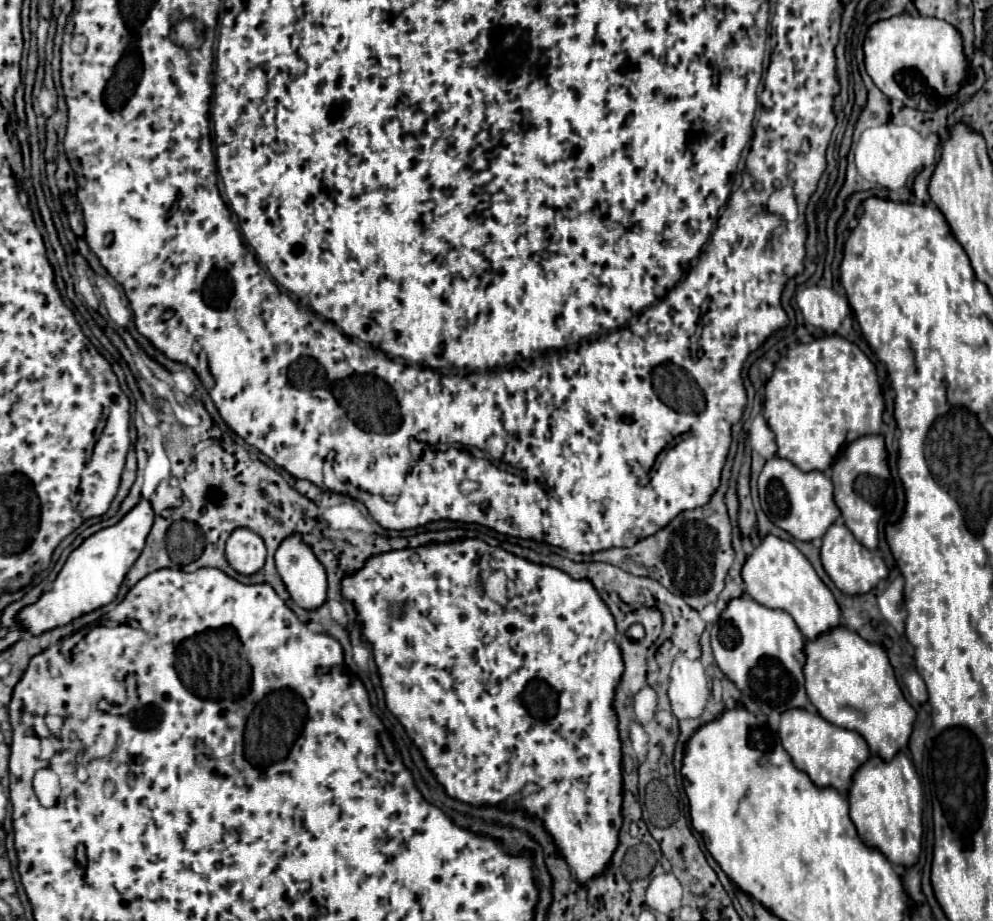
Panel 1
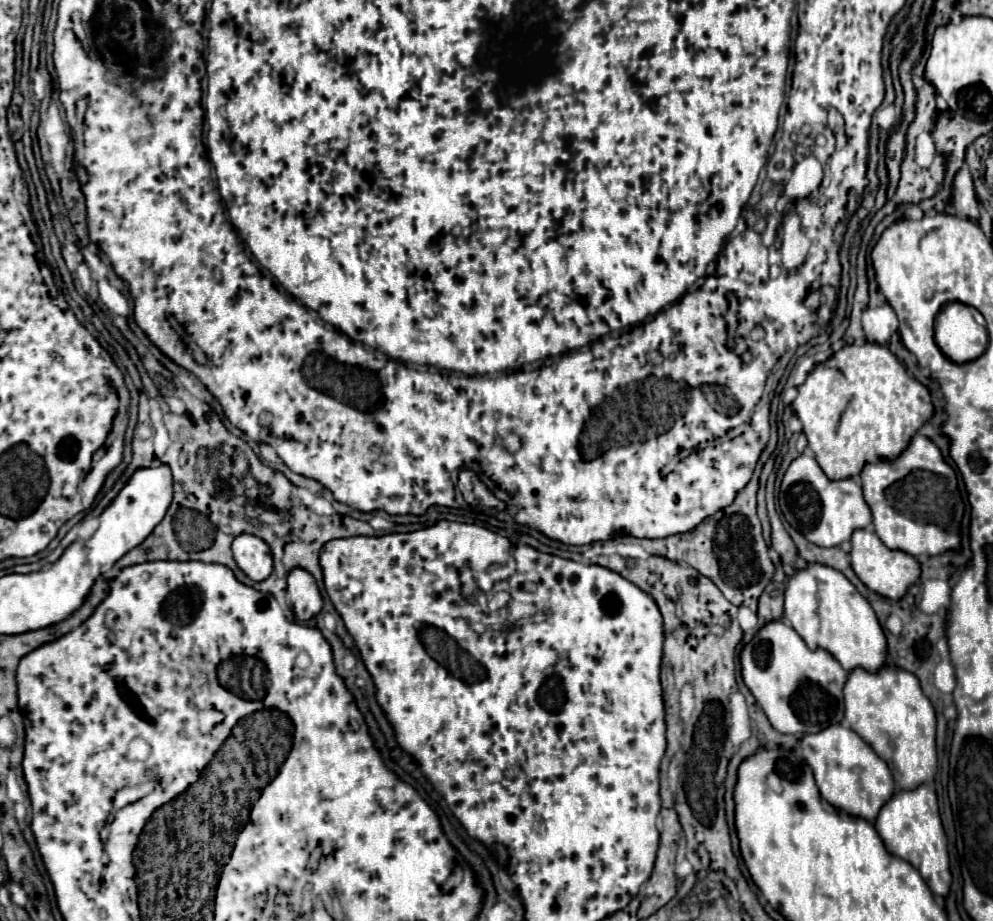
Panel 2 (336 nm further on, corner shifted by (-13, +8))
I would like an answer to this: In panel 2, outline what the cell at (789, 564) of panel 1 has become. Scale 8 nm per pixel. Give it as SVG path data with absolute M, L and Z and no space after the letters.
M814 563L812 569L802 569L788 579L784 619L810 649L820 647L832 653L846 671L856 669L856 665L860 665L860 669L880 669L880 665L888 661L886 635L874 609L858 589L832 567Z

